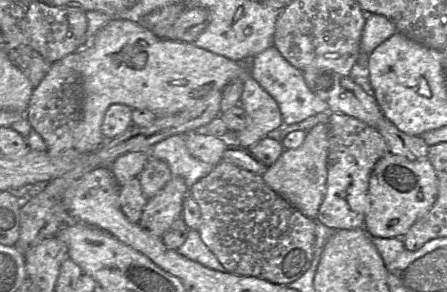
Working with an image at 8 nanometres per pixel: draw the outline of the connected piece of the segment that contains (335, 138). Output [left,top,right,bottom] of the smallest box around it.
[317,113,389,230]

